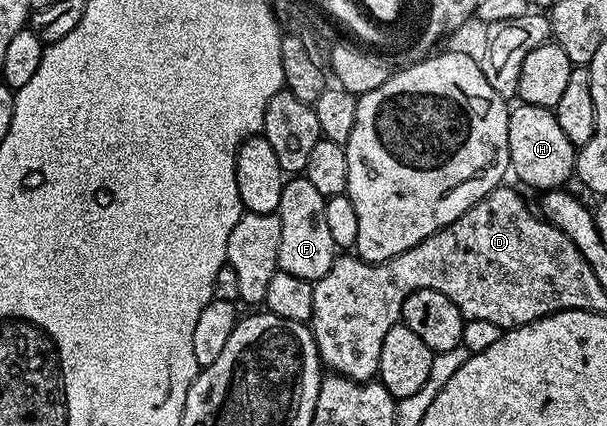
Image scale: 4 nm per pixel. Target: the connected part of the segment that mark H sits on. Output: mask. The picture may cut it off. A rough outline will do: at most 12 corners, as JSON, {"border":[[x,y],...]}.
{"border":[[509,112],[510,172],[538,191],[566,186],[577,146],[554,112]]}

